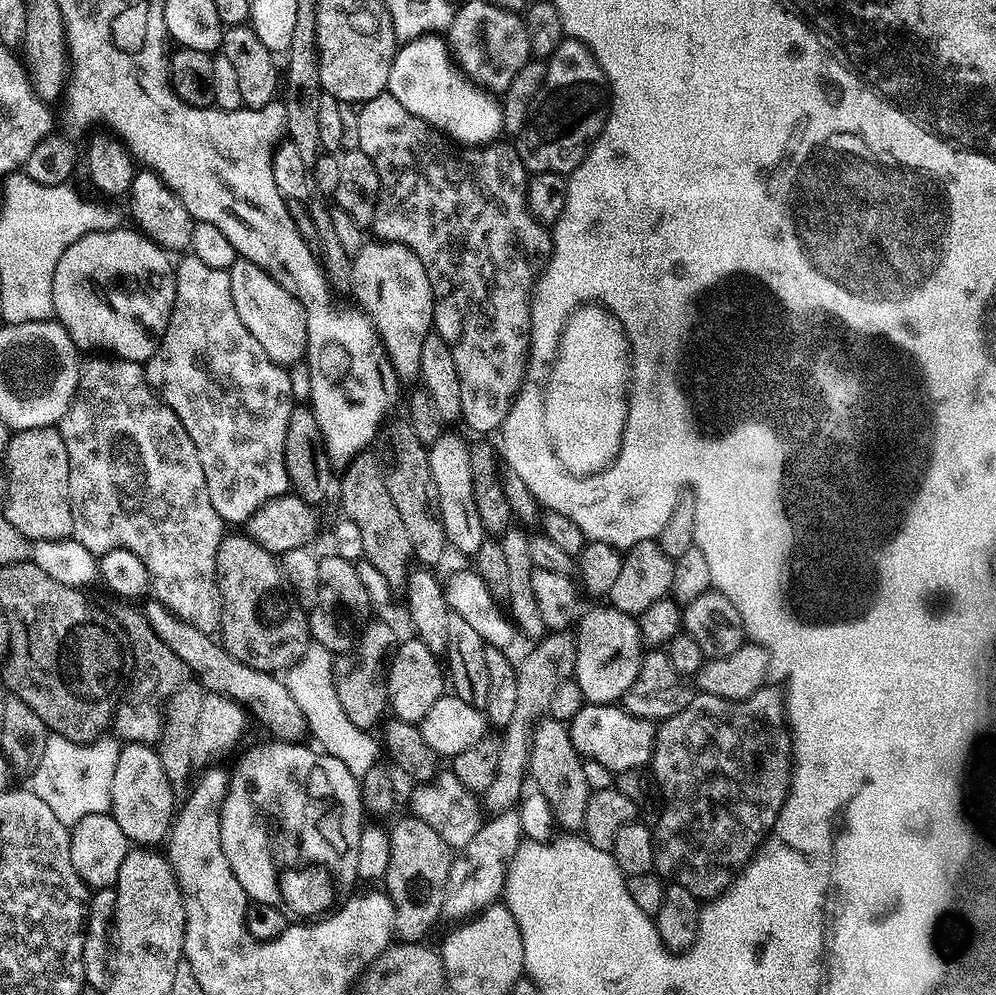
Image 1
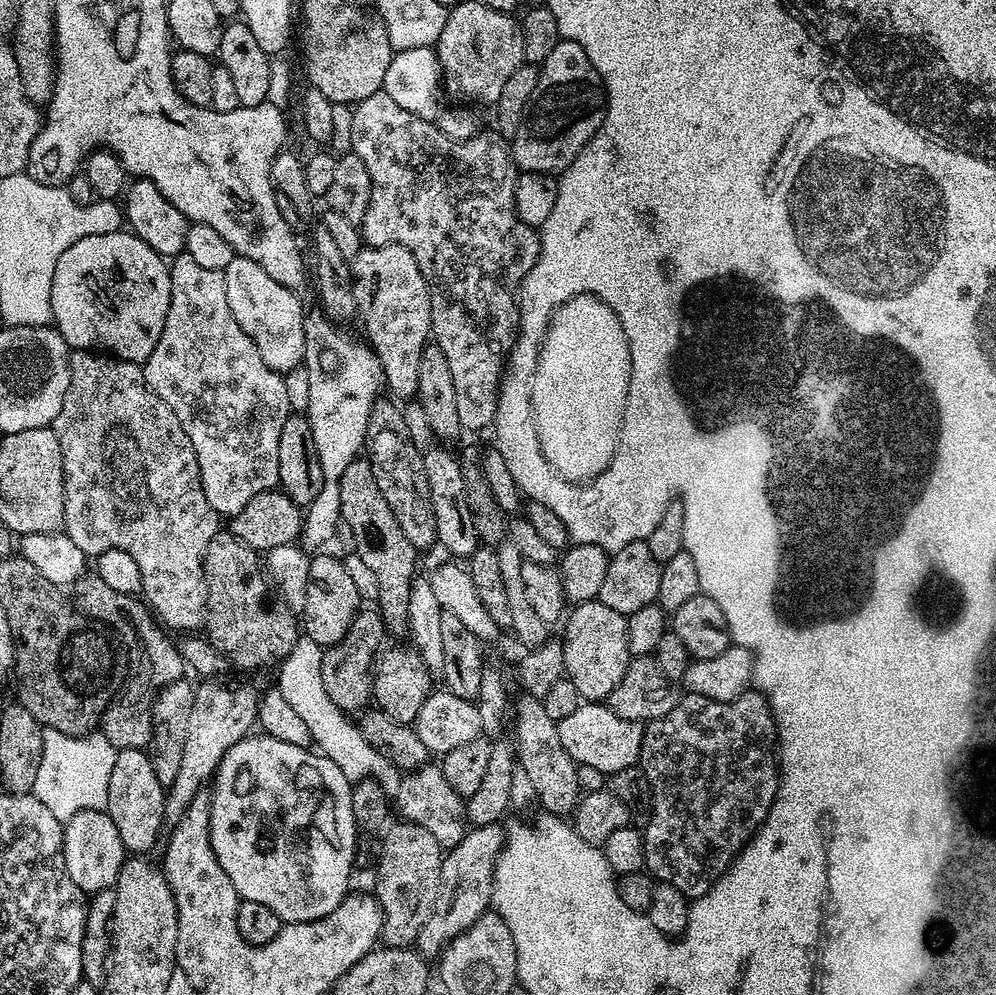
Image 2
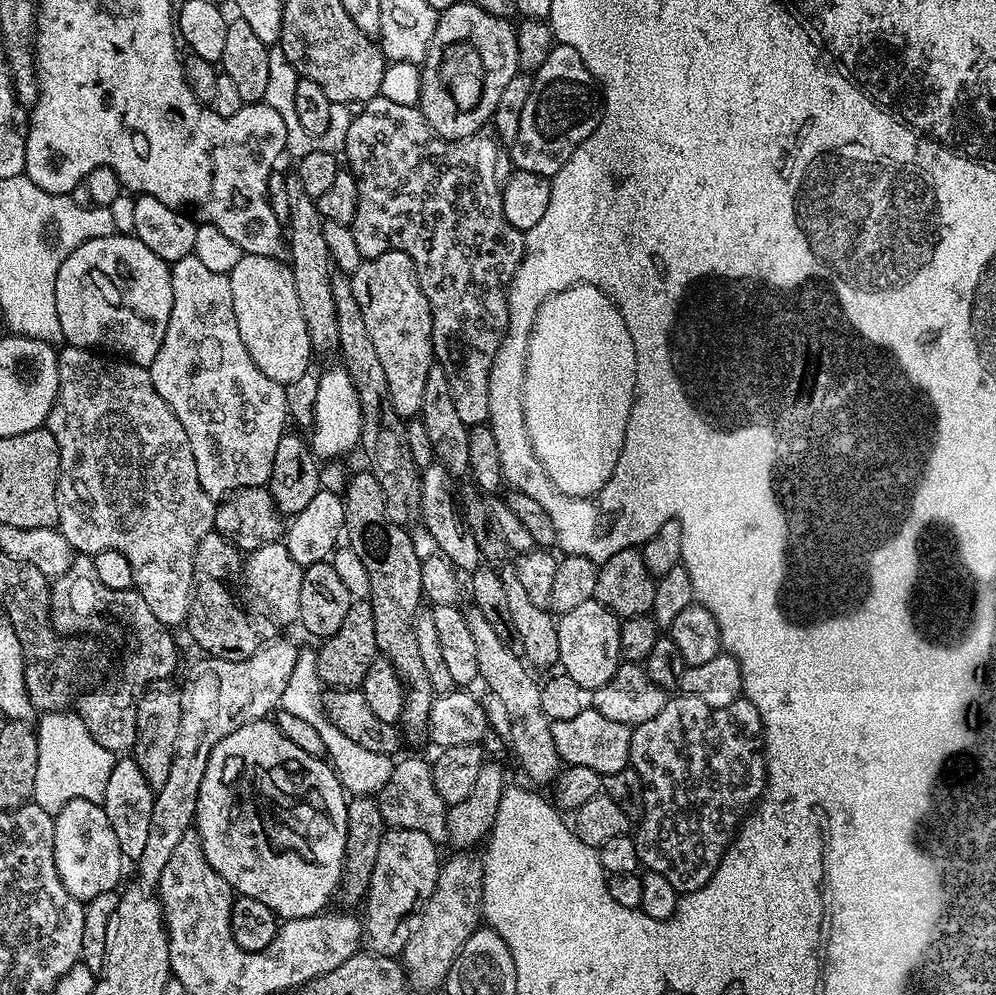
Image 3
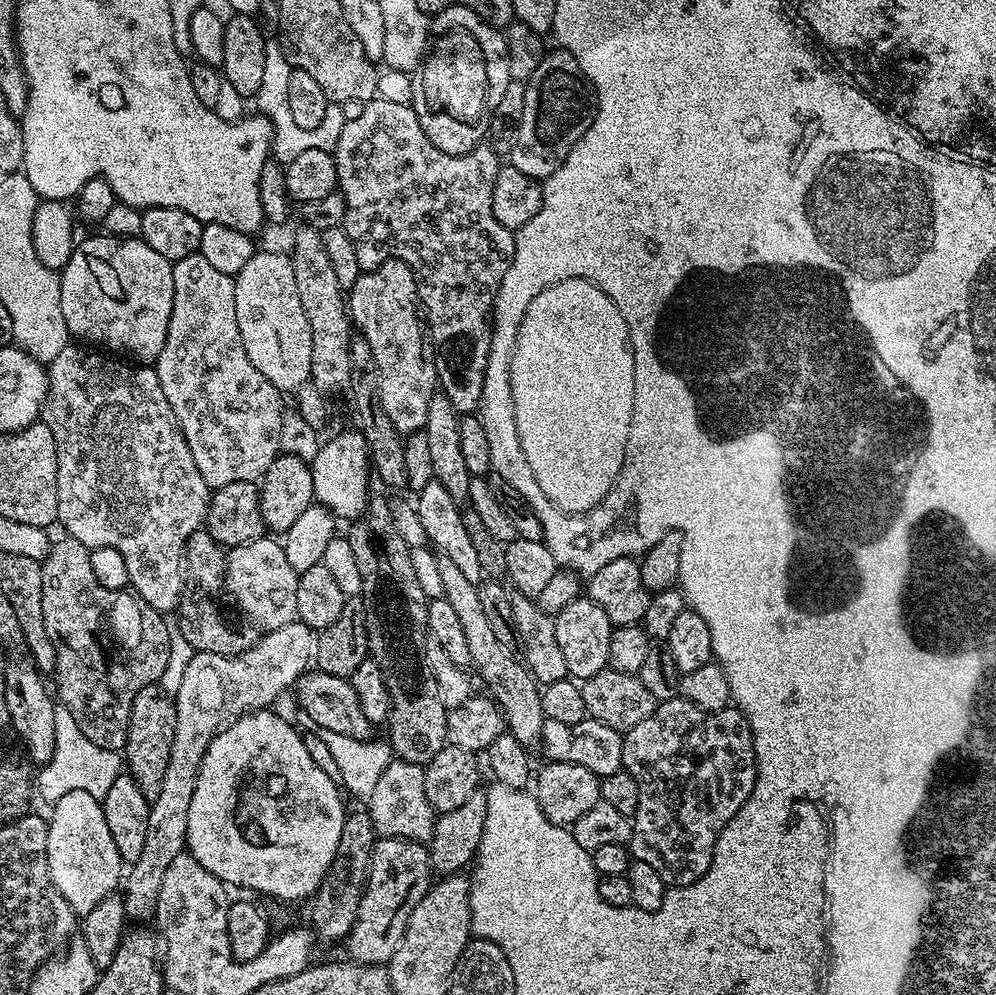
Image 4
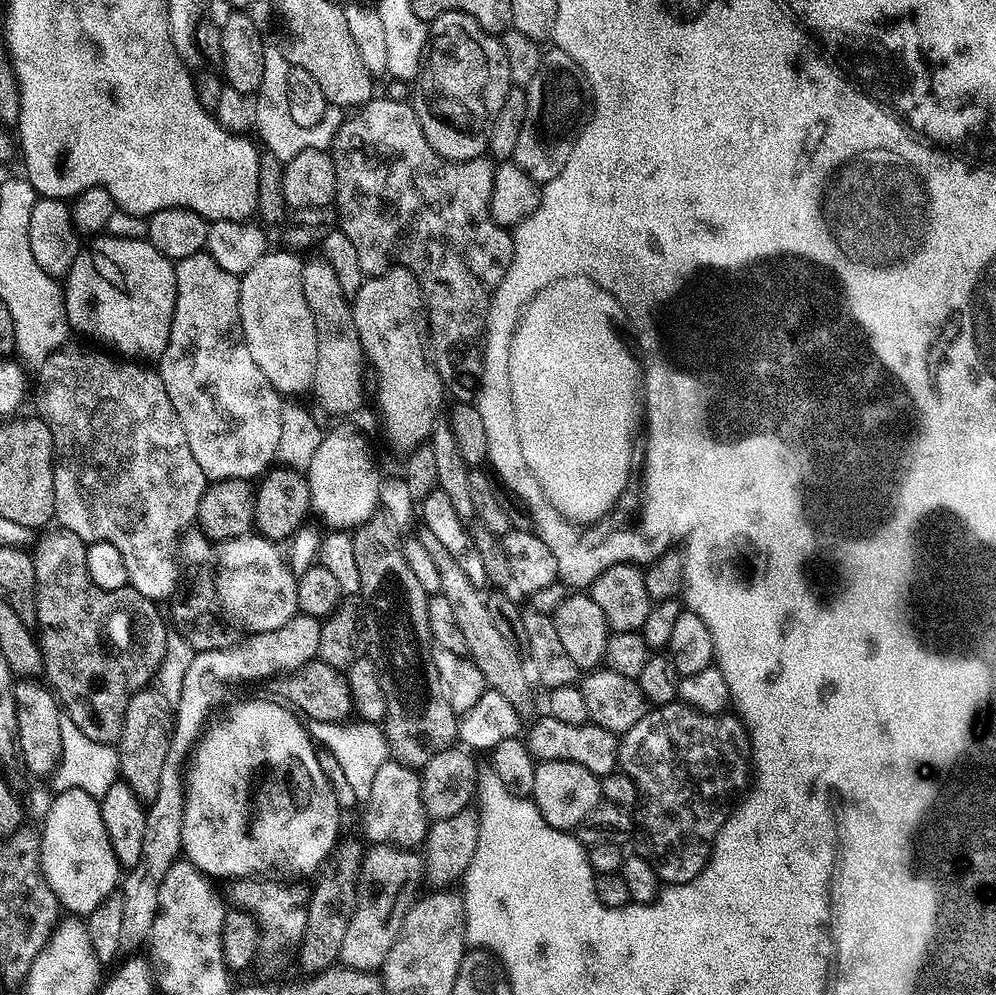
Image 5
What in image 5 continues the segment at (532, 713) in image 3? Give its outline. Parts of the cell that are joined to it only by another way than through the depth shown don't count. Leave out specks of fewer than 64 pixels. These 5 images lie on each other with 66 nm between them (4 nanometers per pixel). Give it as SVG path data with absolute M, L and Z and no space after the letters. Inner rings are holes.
M423 526L417 528L414 538L422 542L423 548L430 554L430 559L434 562L435 569L438 570L439 595L444 596L446 602L450 602L450 607L454 610L454 619L457 620L458 627L466 638L468 659L474 662L474 666L478 666L478 670L482 670L484 683L491 691L500 692L513 702L520 702L520 699L528 692L528 676L524 673L525 661L521 653L512 648L510 642L502 638L502 634L498 634L493 620L490 619L487 595L481 588L474 586L470 578L466 578L466 573L458 567L458 562L454 562L450 550L446 550L446 546L438 542L438 537L430 529Z

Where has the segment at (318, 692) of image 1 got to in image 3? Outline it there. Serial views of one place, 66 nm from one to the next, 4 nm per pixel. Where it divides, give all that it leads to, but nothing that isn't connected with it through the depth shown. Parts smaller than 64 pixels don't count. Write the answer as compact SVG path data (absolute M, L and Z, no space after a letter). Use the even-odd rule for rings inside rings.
M312 650L297 651L294 670L290 673L290 680L286 682L286 690L282 690L279 707L283 711L296 715L297 718L310 722L318 730L318 734L322 734L322 742L326 742L328 751L327 759L332 769L336 771L336 776L340 780L340 785L344 787L345 793L352 796L375 797L386 786L386 782L390 782L393 757L374 754L374 750L366 750L363 746L358 746L358 742L350 742L350 738L346 738L346 734L342 734L342 730L338 730L338 726L334 726L317 705L315 708L314 705L304 701L304 684L314 684L314 686L320 684L320 675L316 669L316 652Z

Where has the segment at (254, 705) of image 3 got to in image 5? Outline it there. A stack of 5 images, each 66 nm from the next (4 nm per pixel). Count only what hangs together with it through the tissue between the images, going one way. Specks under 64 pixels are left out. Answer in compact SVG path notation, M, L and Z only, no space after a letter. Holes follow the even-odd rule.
M298 614L290 618L278 630L266 630L245 635L245 640L237 639L228 648L222 650L206 650L195 653L188 667L186 678L182 682L182 698L174 705L174 723L172 725L172 737L170 746L166 750L166 762L162 765L162 775L158 778L158 794L146 808L146 830L142 837L142 858L138 858L138 866L127 869L119 889L122 898L122 936L120 951L124 954L132 954L135 948L143 949L152 936L154 918L158 914L158 890L162 886L162 878L166 878L166 870L175 864L182 856L182 814L184 813L184 783L182 781L182 765L186 757L199 739L202 727L209 719L208 711L212 708L212 680L224 684L227 680L262 680L276 675L292 671L298 666L317 659L318 634L321 621L315 616Z

